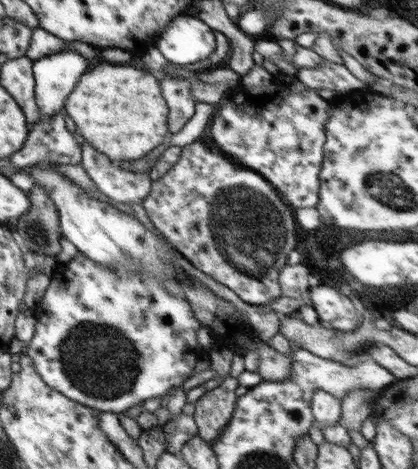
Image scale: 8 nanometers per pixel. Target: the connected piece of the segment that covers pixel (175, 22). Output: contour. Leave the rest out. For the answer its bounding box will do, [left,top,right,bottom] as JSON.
[157,16,216,67]

